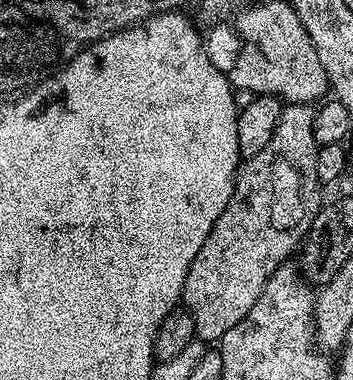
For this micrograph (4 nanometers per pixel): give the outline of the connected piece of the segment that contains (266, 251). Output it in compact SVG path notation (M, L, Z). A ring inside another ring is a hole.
M309 104L286 105L277 122L277 130L273 130L273 138L261 150L261 154L246 157L240 163L235 174L233 198L229 198L229 206L221 210L221 218L209 230L209 238L205 238L205 246L197 250L197 258L193 258L193 266L189 266L189 274L185 274L182 307L193 318L195 335L200 341L217 342L249 310L253 310L253 302L261 298L271 275L288 263L296 255L303 243L313 218L319 213L321 185L317 178L317 154L321 145L315 141L313 134L313 118L315 108Z

